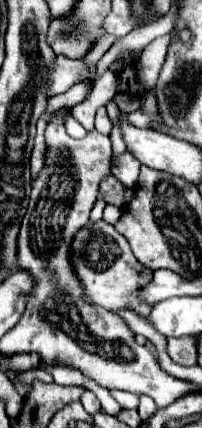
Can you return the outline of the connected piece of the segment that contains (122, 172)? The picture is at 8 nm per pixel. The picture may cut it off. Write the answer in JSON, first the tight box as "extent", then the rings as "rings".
{"extent":[112,151,140,189],"rings":[[[126,151],[114,165],[112,165],[112,175],[122,181],[128,189],[136,187],[138,181],[138,171],[140,171],[140,161],[130,157],[130,153]]]}

